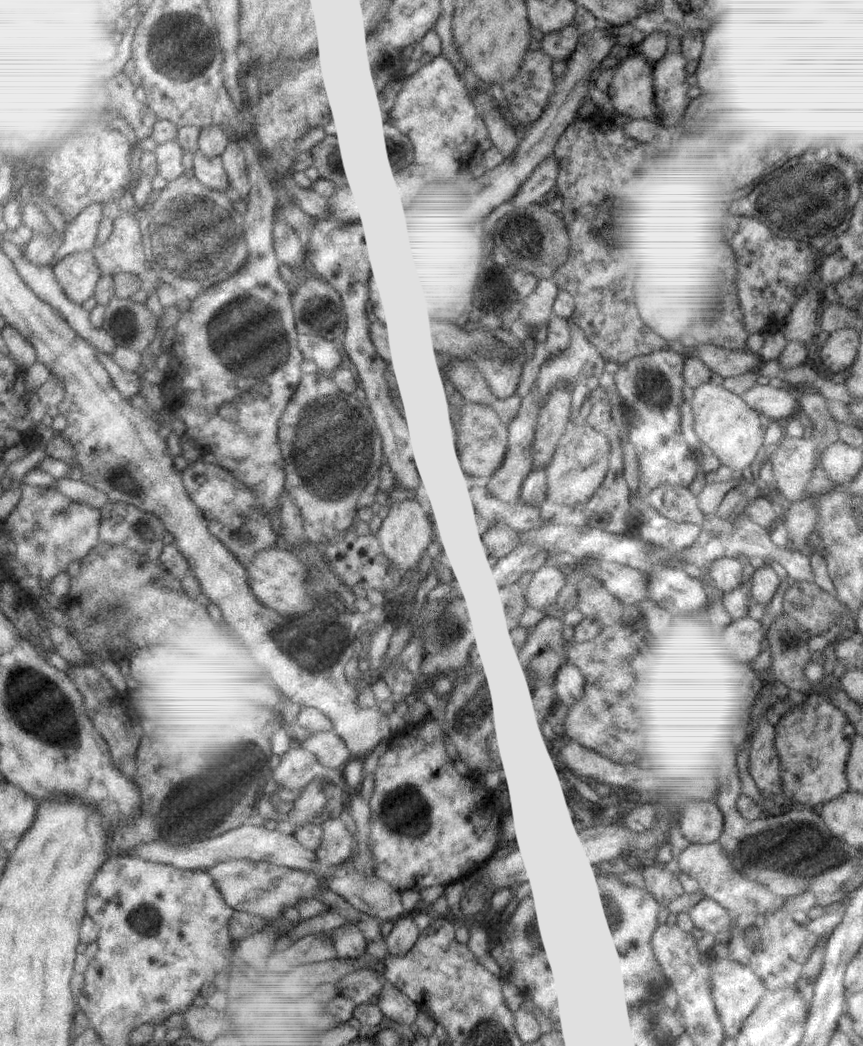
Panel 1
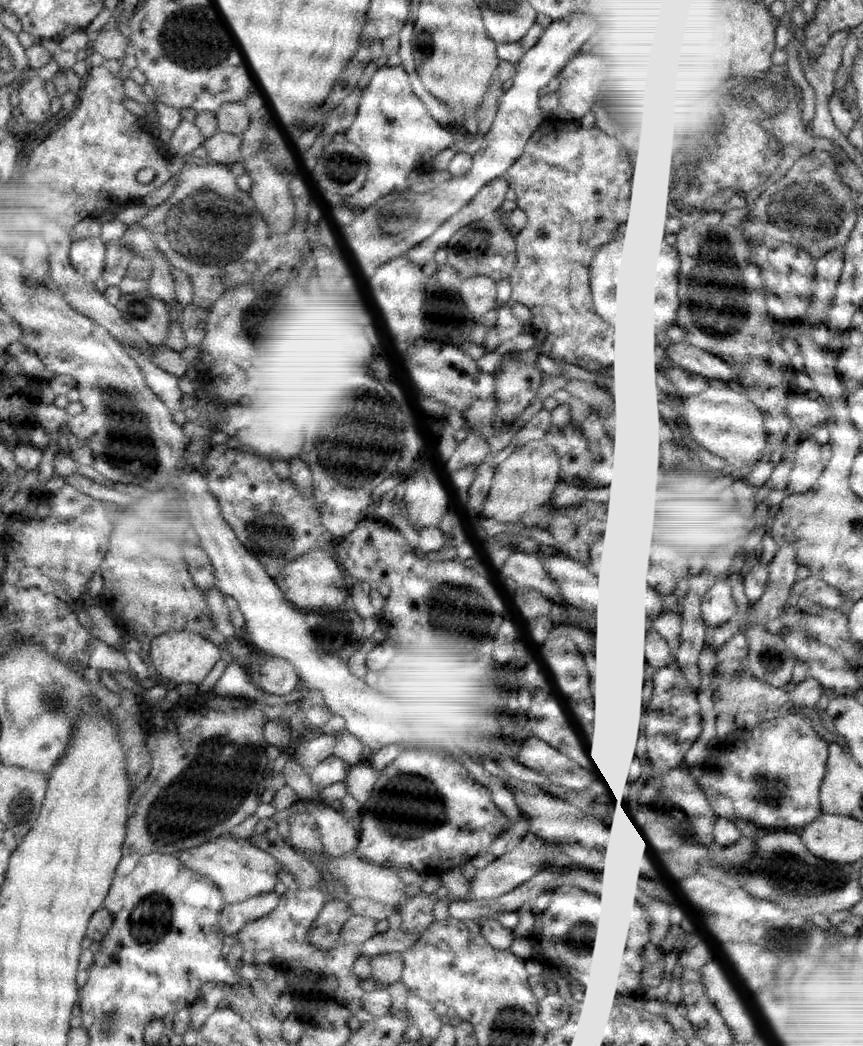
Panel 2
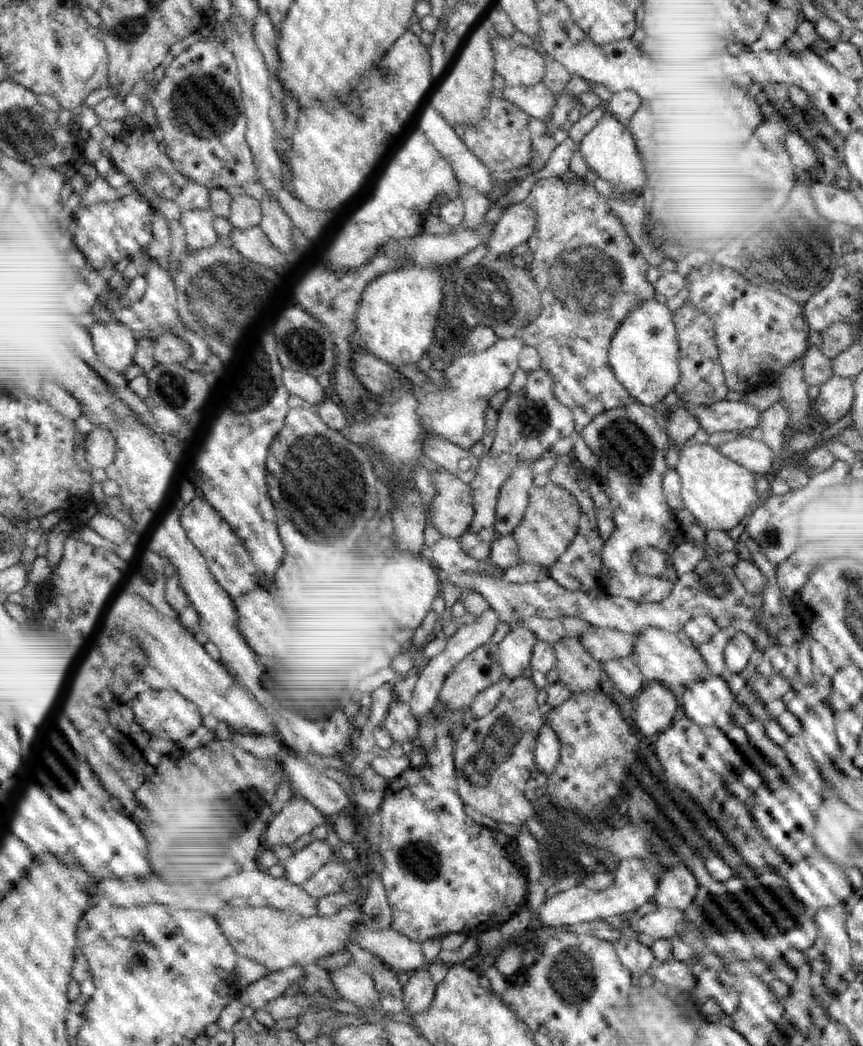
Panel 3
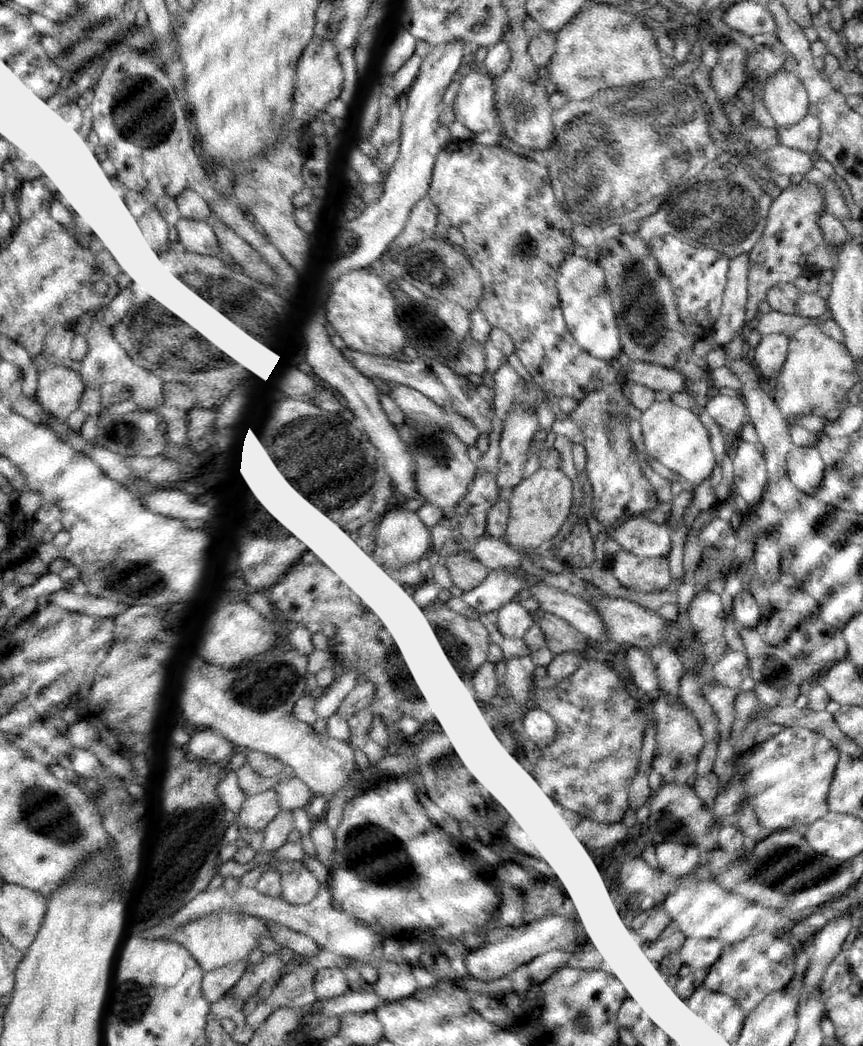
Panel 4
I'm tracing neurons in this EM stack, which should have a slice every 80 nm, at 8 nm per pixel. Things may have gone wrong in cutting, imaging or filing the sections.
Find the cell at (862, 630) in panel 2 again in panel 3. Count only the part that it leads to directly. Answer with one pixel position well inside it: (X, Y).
(848, 686)

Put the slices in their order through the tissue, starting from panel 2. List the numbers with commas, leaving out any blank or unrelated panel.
2, 4, 1, 3

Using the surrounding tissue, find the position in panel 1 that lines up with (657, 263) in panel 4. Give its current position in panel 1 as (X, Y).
(738, 248)

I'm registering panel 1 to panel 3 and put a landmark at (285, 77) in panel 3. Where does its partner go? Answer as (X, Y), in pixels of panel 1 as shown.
(255, 16)

